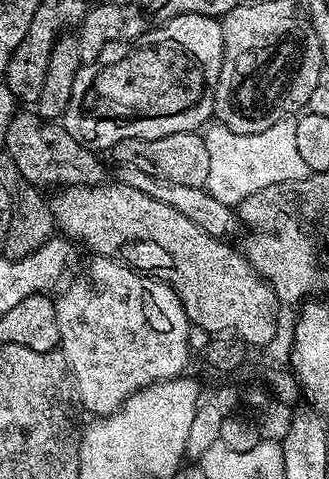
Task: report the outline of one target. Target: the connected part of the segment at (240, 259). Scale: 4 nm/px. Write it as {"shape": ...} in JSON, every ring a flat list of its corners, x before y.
{"shape":[[121,183,68,185,59,188,55,193,58,194,49,198,50,209,54,212,57,228,67,238,78,243,83,241,95,249,95,254,115,257,131,269,137,269,147,277,154,277,165,285,171,285,182,300,191,326,202,328,207,335,233,335,243,338,252,347,269,346,278,330,279,299,274,294,274,287,250,265,247,257,229,245,229,240,213,237,167,203,150,198,135,187]]}

